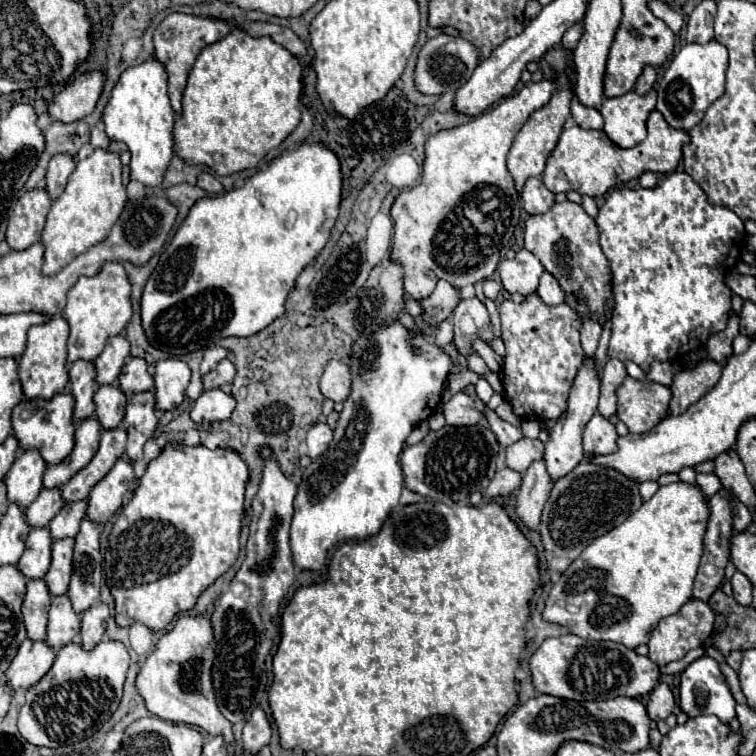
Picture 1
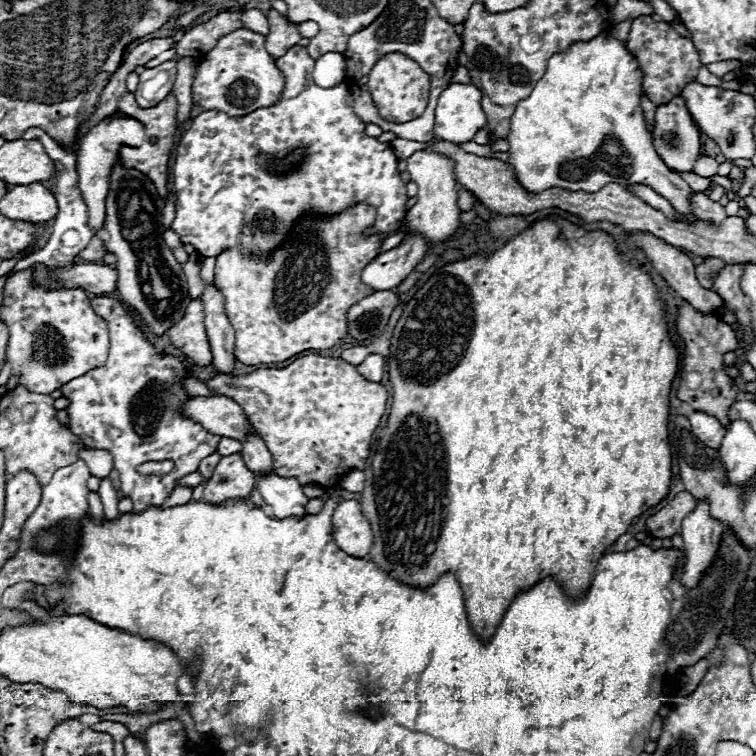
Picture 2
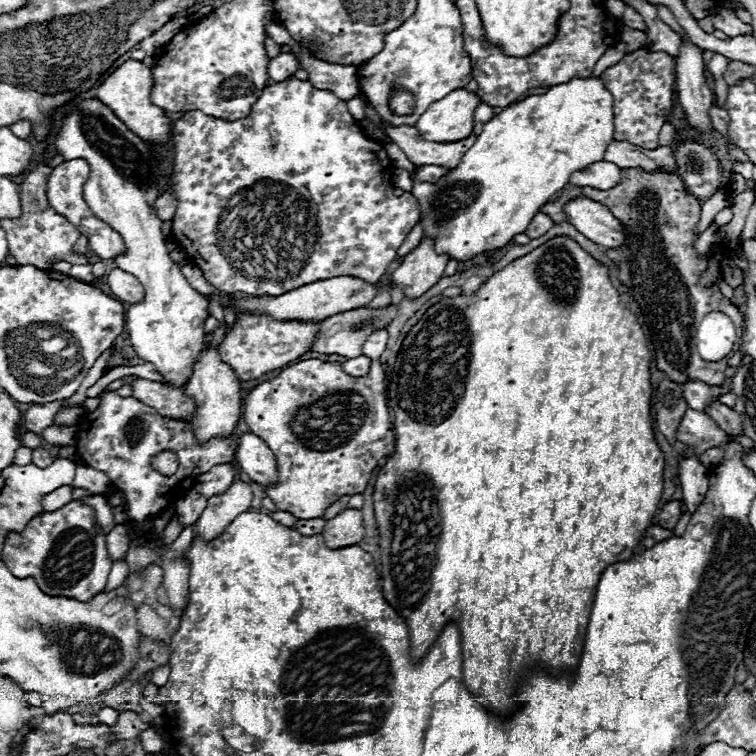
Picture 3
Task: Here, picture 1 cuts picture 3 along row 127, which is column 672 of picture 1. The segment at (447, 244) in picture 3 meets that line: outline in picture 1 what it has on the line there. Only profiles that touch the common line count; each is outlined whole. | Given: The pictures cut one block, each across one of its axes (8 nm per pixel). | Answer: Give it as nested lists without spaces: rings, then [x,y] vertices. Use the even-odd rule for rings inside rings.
[[[684,482],[660,486],[640,510],[596,538],[568,566],[552,586],[546,606],[572,612],[574,624],[568,630],[584,640],[612,640],[628,648],[648,644],[660,618],[676,614],[692,596],[708,516],[710,510],[698,486]]]

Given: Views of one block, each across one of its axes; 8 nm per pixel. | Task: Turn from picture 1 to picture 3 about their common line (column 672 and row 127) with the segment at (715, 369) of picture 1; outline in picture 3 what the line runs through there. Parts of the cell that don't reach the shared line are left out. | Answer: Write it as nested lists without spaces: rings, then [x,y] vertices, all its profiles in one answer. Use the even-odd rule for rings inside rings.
[[[366,104],[366,118],[372,120],[376,126],[384,128],[386,136],[400,146],[400,150],[408,156],[408,160],[416,166],[420,164],[434,164],[434,166],[444,166],[444,168],[456,168],[460,158],[466,154],[466,150],[474,144],[476,136],[450,142],[450,144],[438,144],[438,142],[426,142],[420,138],[418,130],[414,126],[392,126],[384,122],[376,110]]]

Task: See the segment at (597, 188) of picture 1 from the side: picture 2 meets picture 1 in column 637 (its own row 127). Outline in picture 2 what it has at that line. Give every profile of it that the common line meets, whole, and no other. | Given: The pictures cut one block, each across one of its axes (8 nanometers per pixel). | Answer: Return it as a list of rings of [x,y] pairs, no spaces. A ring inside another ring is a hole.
[[[124,94],[120,104],[118,104],[120,110],[124,110],[126,114],[130,114],[132,118],[136,118],[138,122],[144,124],[146,128],[146,140],[142,142],[140,148],[130,148],[130,146],[122,146],[120,148],[120,162],[124,168],[138,168],[140,172],[146,172],[146,176],[150,176],[150,180],[154,180],[154,186],[158,188],[158,194],[166,200],[170,190],[166,188],[168,186],[168,166],[170,166],[170,152],[176,144],[176,138],[178,138],[178,104],[176,104],[176,98],[174,94],[168,94],[160,104],[152,106],[152,108],[140,108],[134,100],[134,94]]]

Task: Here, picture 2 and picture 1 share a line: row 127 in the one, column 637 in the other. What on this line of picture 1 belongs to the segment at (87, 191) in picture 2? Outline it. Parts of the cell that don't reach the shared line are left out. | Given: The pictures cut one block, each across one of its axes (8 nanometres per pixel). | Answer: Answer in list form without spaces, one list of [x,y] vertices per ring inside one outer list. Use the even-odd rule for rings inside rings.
[[[634,90],[624,96],[618,96],[618,98],[606,98],[600,106],[606,136],[620,148],[636,146],[638,142],[642,142],[646,138],[646,118],[654,110],[654,106],[656,106],[656,92],[654,90],[652,90],[652,94],[646,94],[644,98],[640,98]]]

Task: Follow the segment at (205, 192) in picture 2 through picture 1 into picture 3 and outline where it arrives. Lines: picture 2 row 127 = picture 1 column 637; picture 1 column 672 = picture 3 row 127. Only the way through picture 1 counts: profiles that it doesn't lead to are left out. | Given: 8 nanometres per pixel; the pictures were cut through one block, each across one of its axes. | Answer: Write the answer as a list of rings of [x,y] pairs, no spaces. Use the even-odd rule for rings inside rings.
[[[290,78],[282,84],[266,86],[260,98],[256,100],[256,104],[252,106],[250,114],[240,120],[222,120],[222,118],[206,116],[200,110],[190,110],[172,124],[172,140],[174,140],[172,184],[174,184],[174,196],[178,200],[174,218],[170,220],[172,236],[182,250],[186,250],[190,256],[196,258],[192,260],[192,264],[204,272],[204,278],[208,280],[208,284],[212,284],[222,292],[242,292],[248,296],[280,296],[298,286],[332,278],[332,276],[356,276],[366,280],[368,284],[378,284],[388,264],[396,258],[396,252],[404,242],[406,234],[410,234],[410,230],[420,220],[418,204],[412,194],[402,194],[402,196],[392,194],[396,166],[388,158],[382,144],[366,138],[360,124],[348,112],[344,100],[338,100],[328,90],[314,88],[310,82]]]

